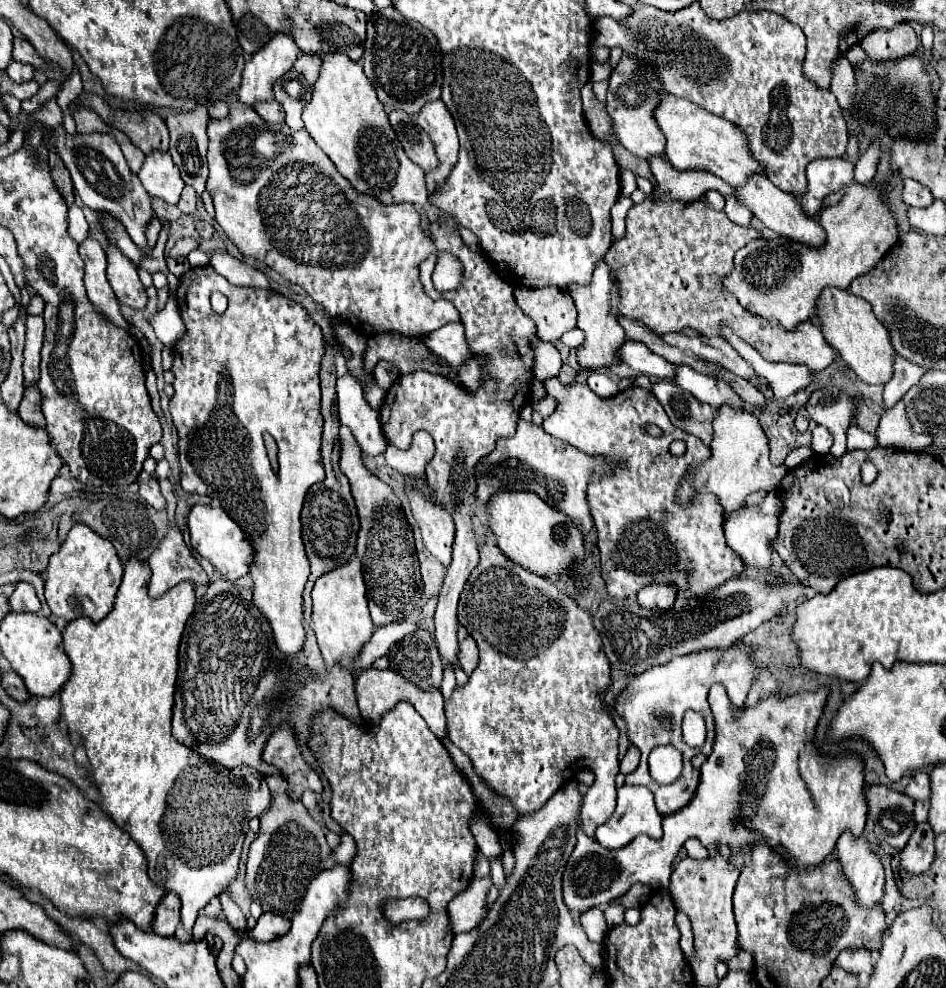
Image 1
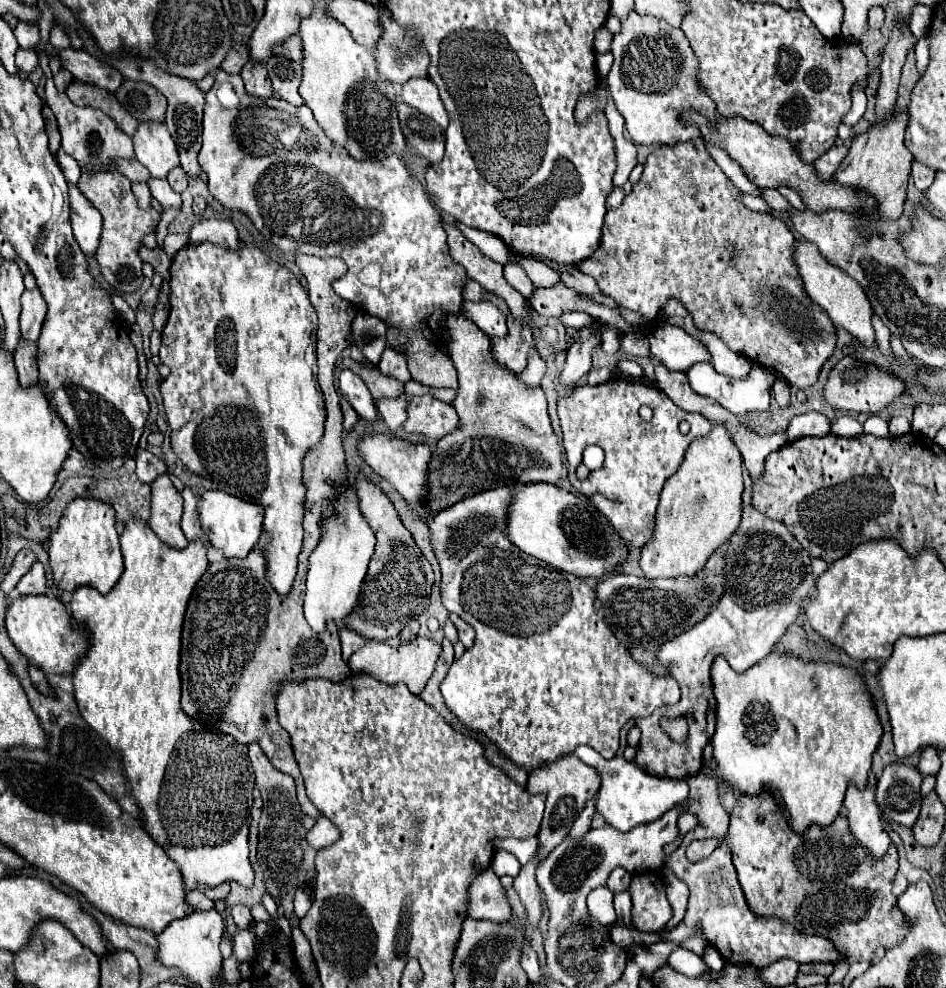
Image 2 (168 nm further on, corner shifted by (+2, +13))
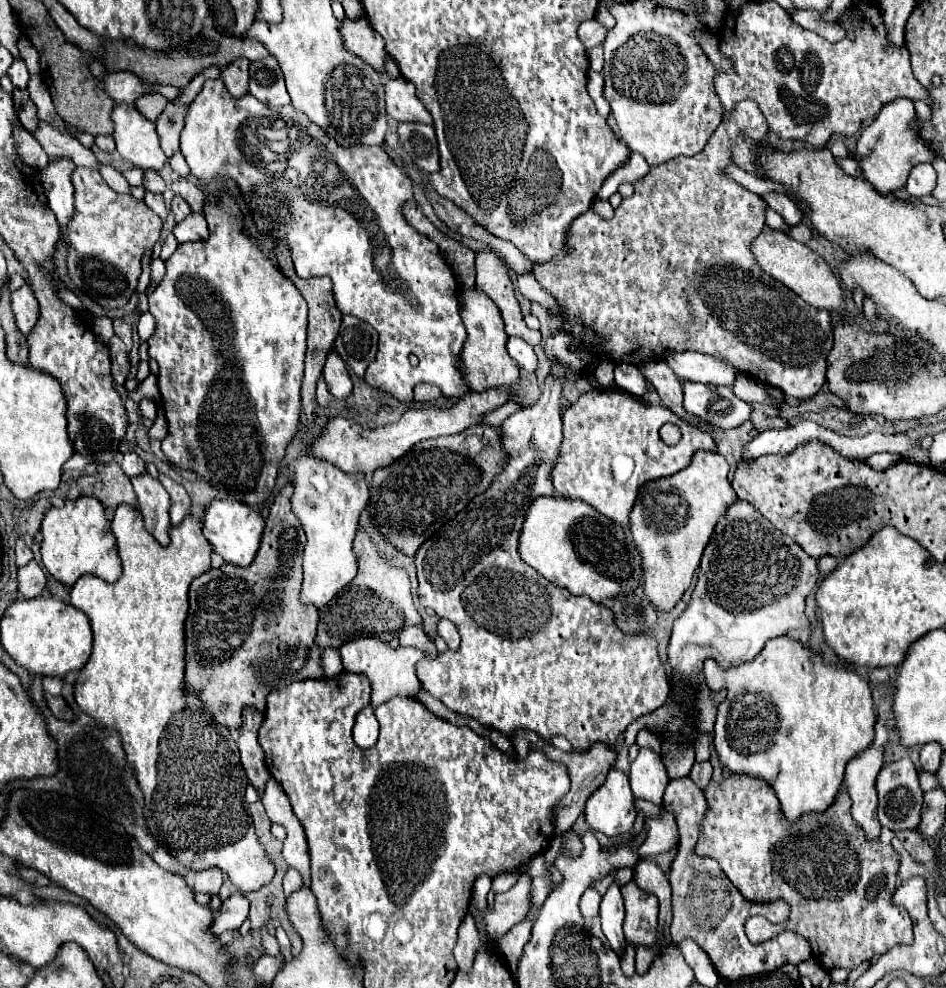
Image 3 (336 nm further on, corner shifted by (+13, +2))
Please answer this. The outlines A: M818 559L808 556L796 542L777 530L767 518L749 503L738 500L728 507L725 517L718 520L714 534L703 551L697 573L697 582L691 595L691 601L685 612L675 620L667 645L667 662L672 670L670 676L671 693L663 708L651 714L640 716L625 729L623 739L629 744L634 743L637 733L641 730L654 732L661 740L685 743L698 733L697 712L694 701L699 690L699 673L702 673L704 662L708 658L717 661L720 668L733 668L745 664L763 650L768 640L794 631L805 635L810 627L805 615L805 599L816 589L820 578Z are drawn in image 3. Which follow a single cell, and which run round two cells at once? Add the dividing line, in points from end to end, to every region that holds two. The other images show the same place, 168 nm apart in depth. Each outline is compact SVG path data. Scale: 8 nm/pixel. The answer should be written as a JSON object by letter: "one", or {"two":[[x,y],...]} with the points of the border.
{"A":"one"}

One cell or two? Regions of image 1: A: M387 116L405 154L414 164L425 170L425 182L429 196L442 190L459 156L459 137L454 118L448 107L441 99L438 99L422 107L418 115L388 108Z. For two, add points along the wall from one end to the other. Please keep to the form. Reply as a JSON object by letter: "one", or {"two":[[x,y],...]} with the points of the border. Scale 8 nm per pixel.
{"A":{"two":[[415,115],[417,125],[431,141],[436,157],[436,163],[433,168],[425,172]]}}

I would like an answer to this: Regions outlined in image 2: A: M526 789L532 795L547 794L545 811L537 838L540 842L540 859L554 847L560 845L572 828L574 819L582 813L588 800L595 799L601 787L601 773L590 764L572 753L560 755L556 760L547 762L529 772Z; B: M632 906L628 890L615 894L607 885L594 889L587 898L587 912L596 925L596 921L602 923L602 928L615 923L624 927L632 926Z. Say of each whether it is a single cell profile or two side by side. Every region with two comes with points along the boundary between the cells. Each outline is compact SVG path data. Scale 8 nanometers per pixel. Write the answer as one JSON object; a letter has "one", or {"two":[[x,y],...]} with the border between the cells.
{"A":"one","B":{"two":[[615,894],[612,898],[612,903],[617,922]]}}

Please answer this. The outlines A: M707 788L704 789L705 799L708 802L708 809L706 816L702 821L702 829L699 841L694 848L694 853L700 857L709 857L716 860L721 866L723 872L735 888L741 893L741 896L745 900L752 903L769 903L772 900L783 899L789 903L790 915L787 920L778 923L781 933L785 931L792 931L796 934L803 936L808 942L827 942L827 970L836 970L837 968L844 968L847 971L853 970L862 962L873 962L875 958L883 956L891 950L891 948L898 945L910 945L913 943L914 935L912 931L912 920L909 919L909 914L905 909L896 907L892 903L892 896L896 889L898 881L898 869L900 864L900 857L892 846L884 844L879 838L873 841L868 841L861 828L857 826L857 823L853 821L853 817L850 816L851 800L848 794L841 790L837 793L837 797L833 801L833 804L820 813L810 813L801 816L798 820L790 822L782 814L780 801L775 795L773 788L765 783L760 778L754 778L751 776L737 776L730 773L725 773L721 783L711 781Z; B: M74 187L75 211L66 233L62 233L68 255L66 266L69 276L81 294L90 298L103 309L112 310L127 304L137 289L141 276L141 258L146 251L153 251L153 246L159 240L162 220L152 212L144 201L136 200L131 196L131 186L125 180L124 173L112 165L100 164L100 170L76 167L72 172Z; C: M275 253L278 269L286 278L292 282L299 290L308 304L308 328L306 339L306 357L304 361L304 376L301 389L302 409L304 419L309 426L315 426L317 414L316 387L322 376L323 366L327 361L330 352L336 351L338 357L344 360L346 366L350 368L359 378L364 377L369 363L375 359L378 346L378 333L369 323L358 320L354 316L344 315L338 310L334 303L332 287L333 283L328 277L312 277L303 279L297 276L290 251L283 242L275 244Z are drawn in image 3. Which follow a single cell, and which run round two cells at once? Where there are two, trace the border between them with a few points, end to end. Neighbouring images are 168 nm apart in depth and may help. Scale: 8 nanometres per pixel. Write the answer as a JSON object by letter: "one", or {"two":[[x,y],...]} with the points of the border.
{"A":"one","B":{"two":[[98,171],[111,188],[117,192],[130,195]]},"C":{"two":[[344,315],[341,318],[340,328],[333,342],[334,350]]}}

